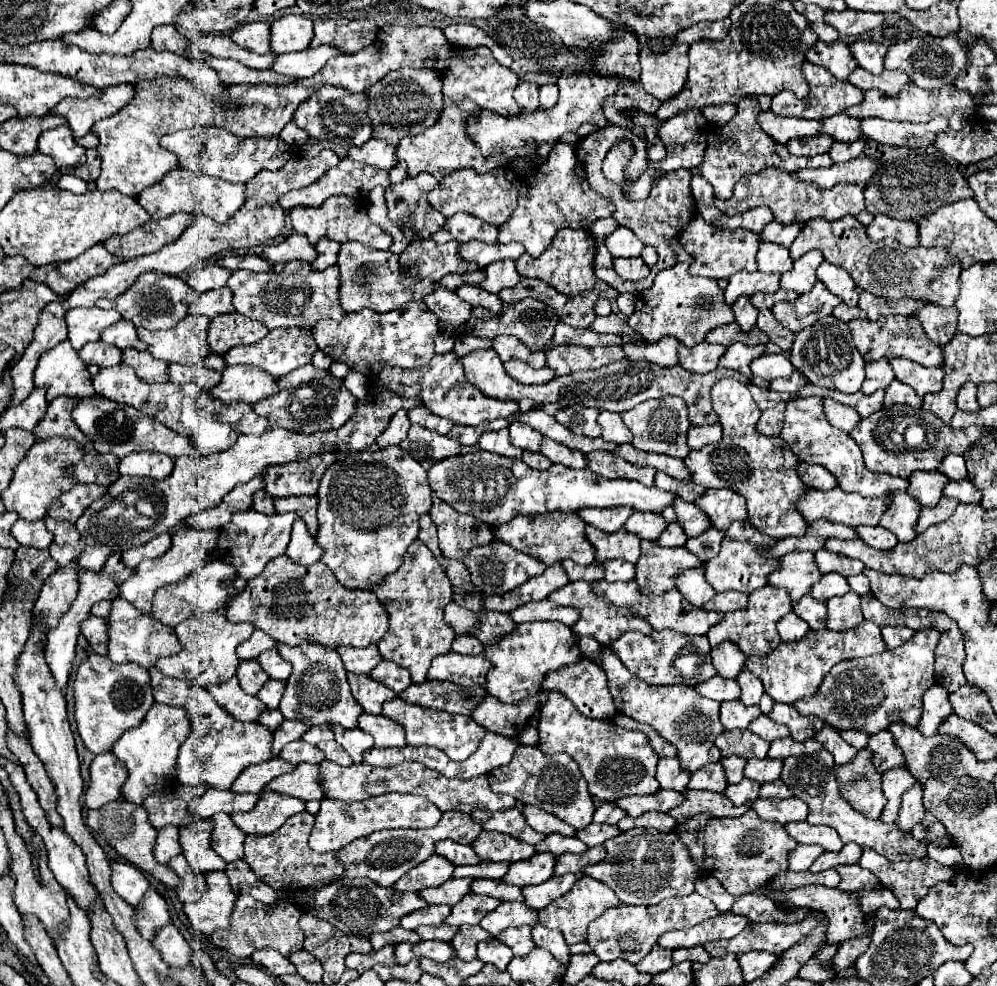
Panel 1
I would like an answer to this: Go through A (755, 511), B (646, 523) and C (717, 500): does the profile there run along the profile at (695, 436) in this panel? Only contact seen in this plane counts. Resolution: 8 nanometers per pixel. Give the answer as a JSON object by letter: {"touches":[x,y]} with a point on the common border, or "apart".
{"A":{"touches":[712,443]},"B":"apart","C":"apart"}

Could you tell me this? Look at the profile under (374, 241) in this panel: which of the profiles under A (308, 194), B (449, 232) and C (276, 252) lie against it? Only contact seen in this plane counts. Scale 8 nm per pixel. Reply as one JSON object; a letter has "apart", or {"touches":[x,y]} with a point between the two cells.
{"A":{"touches":[327,199]},"B":"apart","C":{"touches":[304,236]}}

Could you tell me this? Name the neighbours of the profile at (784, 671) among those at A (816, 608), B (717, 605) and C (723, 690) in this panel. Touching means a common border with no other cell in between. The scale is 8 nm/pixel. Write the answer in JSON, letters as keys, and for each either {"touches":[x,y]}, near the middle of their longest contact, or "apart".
{"A":{"touches":[817,630]},"B":"apart","C":"apart"}

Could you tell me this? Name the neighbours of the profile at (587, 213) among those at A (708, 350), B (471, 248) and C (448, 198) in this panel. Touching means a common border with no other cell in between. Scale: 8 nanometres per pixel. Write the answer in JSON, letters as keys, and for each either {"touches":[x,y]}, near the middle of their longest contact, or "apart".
{"A":"apart","B":{"touches":[514,241]},"C":{"touches":[514,208]}}

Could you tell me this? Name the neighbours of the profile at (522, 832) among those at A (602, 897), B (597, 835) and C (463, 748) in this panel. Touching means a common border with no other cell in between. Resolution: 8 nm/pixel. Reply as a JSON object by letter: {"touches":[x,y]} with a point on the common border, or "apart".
{"A":"apart","B":"apart","C":"apart"}

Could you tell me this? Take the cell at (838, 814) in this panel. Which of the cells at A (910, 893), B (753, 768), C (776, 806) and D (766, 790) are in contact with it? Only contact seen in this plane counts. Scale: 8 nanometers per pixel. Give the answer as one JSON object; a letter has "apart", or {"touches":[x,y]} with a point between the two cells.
{"A":{"touches":[891,859]},"B":{"touches":[781,769]},"C":{"touches":[806,804]},"D":{"touches":[787,786]}}

